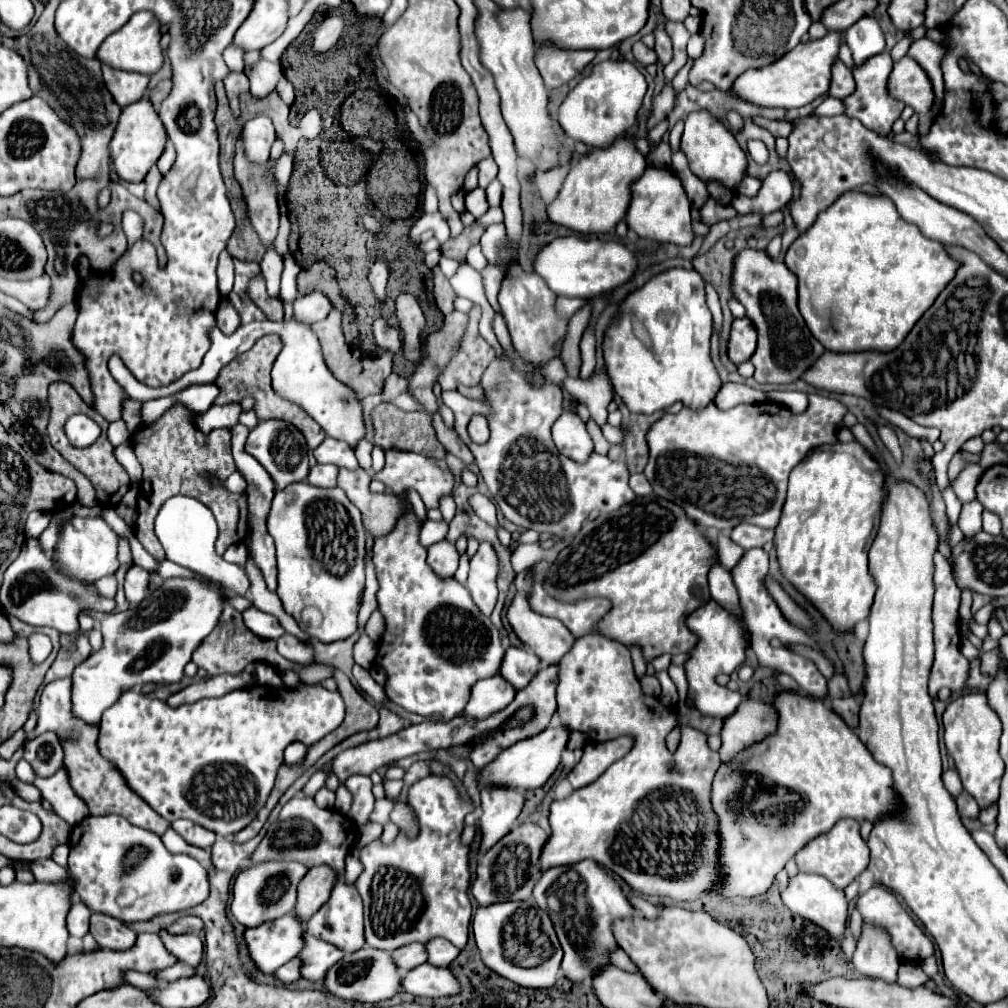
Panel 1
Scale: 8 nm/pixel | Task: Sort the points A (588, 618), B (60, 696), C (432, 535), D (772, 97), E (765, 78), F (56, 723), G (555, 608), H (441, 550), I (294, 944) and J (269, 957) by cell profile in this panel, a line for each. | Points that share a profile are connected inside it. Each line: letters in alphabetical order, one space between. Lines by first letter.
A G
B F
C
D E
H
I J

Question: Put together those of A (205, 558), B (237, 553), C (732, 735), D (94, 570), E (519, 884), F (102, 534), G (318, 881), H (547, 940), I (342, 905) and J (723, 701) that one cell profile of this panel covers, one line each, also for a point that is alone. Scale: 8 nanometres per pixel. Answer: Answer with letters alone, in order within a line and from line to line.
A
B
C
D F
E
G
H
I
J

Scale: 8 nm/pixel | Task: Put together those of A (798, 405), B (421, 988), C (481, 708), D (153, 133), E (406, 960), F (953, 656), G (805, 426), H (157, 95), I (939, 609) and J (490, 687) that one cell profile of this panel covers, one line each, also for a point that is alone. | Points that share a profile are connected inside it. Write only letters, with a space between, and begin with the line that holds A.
A
B
C J
D
E
F I
G
H

